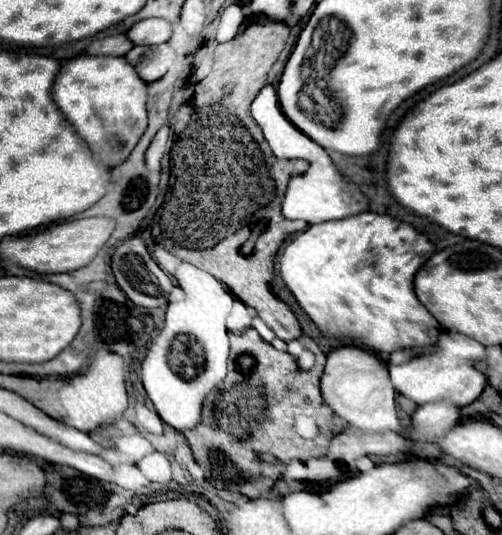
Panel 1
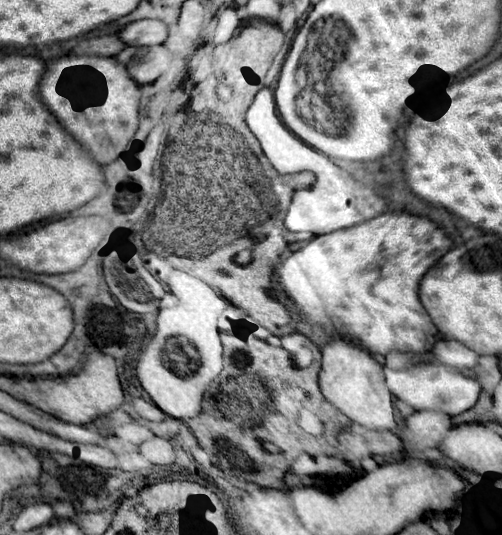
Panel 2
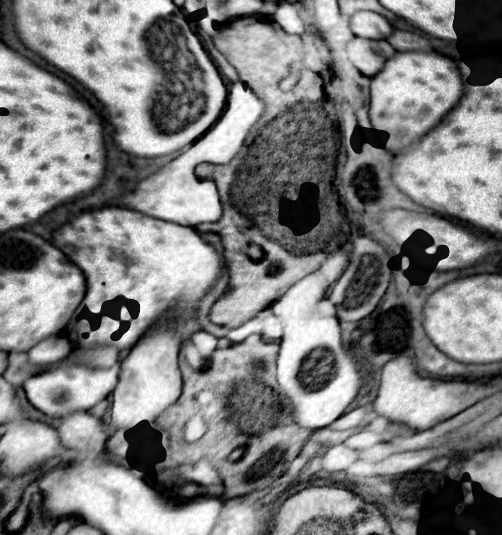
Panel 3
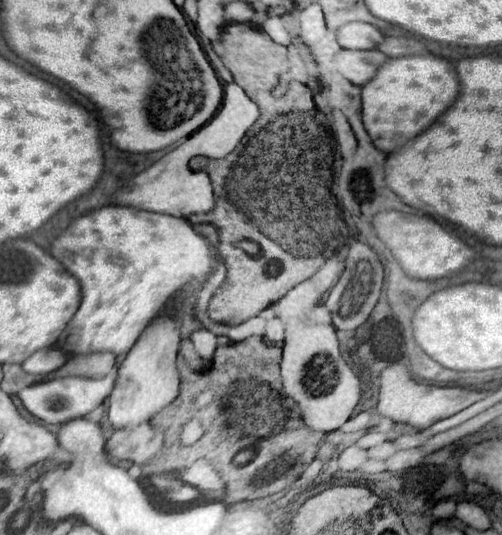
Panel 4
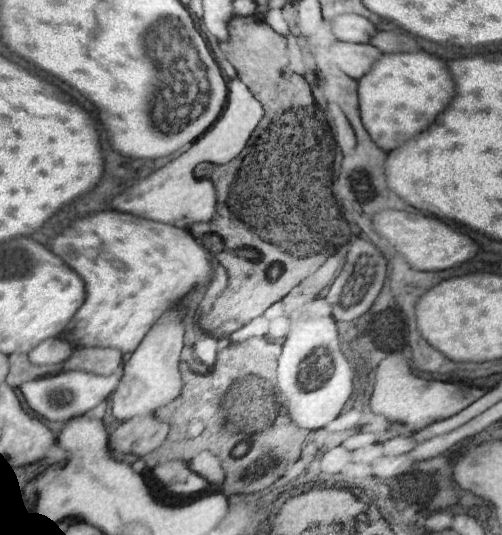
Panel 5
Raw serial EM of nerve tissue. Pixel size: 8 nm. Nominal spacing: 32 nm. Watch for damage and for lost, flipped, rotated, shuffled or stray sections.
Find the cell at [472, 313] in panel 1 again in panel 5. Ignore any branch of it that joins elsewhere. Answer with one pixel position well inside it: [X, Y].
[24, 294]

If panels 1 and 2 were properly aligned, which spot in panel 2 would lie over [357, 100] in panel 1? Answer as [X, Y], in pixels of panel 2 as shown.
[361, 103]

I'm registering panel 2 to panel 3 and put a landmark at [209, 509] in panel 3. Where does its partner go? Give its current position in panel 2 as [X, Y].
[300, 500]

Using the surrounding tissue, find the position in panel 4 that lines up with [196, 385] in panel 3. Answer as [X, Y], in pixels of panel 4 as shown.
[194, 385]

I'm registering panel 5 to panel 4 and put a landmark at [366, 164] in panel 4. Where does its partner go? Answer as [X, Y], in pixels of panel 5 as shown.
[367, 164]

